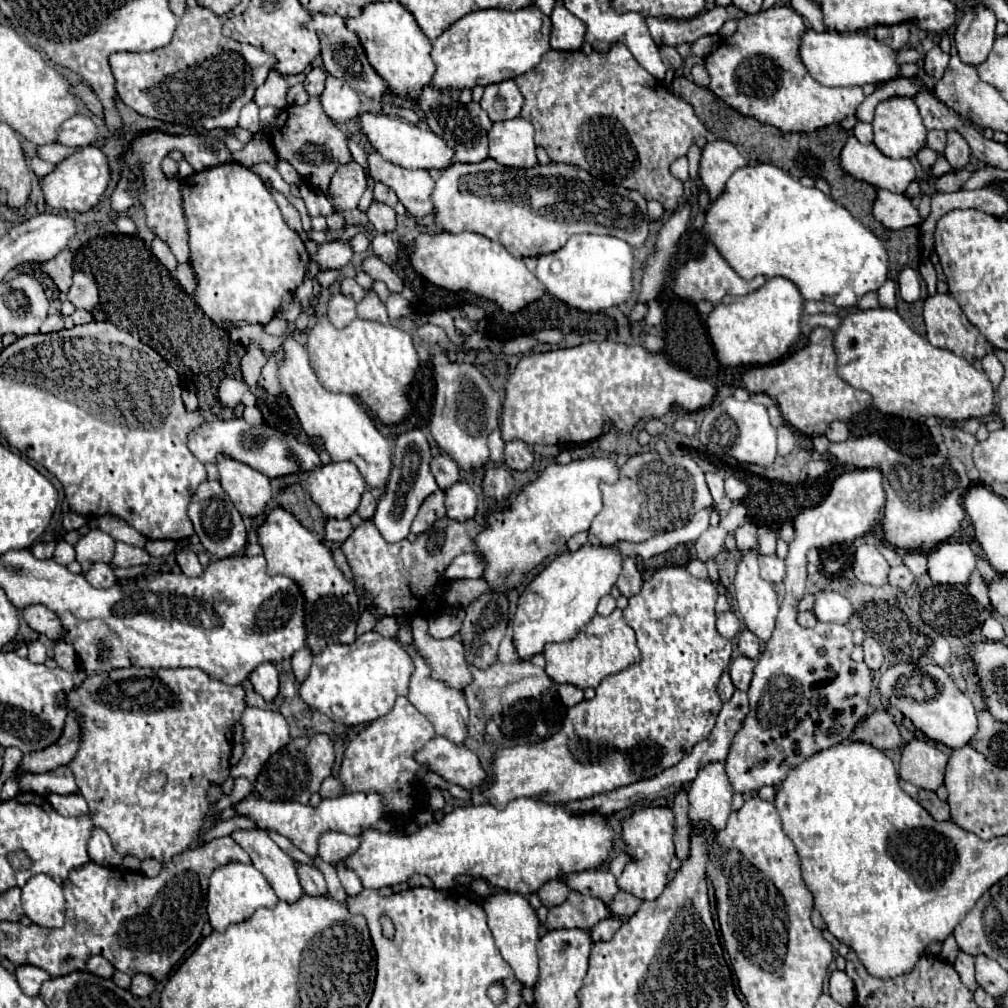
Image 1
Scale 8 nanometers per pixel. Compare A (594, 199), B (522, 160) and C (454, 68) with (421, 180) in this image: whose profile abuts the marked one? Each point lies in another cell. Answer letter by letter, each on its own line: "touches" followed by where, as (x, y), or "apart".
A: touches (431, 195)
B: apart
C: apart

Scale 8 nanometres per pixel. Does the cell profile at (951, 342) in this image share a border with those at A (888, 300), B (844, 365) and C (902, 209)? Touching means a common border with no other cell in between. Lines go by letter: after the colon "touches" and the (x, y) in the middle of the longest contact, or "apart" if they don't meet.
A: apart
B: touches (947, 348)
C: apart

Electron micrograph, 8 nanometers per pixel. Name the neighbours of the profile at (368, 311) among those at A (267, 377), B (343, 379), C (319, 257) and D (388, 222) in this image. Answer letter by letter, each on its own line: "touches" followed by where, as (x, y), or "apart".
A: apart
B: touches (373, 320)
C: apart
D: apart

